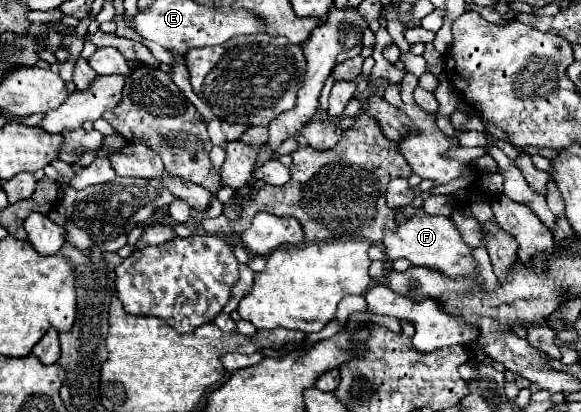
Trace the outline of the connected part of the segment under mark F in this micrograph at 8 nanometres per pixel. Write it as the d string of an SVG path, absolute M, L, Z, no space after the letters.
M430 214L410 216L404 222L398 222L398 230L388 232L388 236L384 236L382 244L384 244L384 252L390 260L406 258L414 266L428 266L428 268L444 272L450 278L478 276L478 268L476 268L478 264L472 256L472 248L468 248L468 244L464 244L460 232L452 224L452 220L446 216L430 216Z

